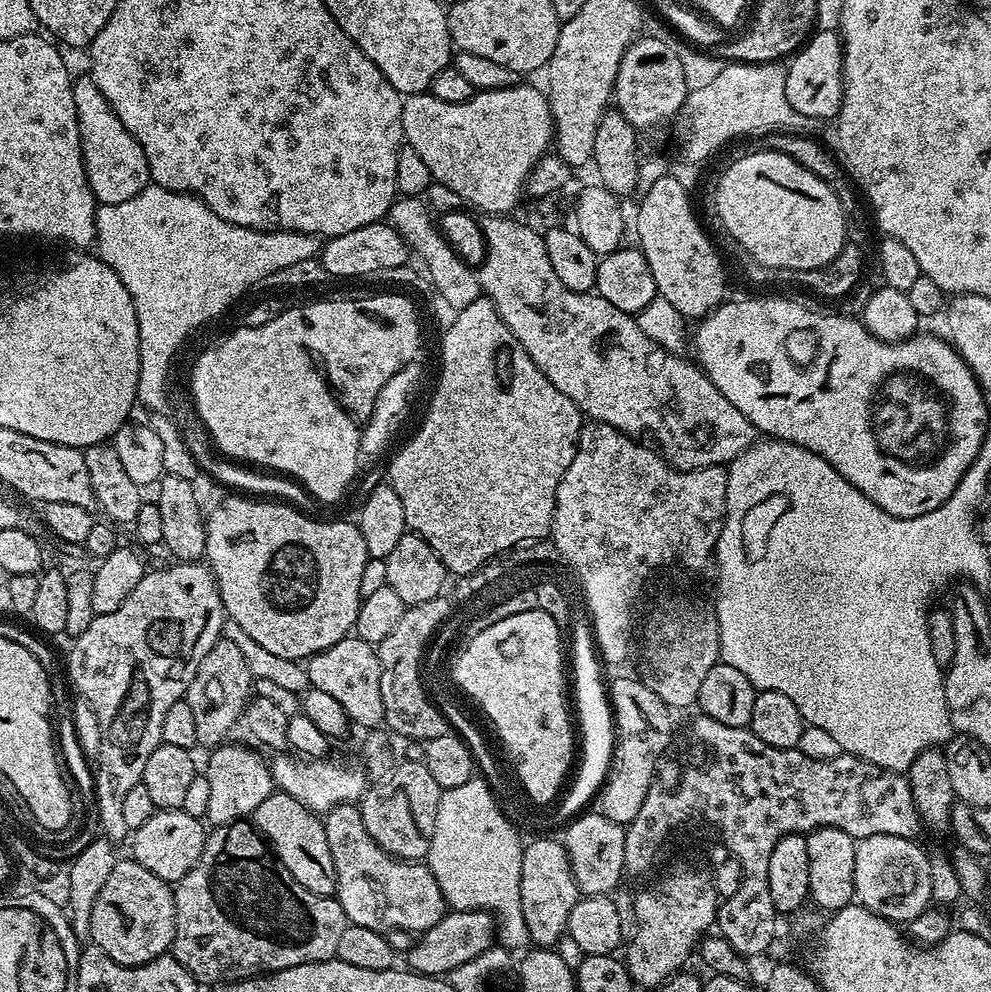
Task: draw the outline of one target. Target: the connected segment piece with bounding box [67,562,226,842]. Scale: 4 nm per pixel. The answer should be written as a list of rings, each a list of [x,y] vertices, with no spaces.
[[[172,562],[169,565],[169,568],[156,568],[153,572],[152,569],[145,571],[142,582],[138,582],[138,586],[134,586],[134,590],[130,590],[130,598],[126,598],[126,602],[122,602],[122,606],[118,606],[118,610],[114,610],[114,614],[96,615],[90,622],[90,627],[71,641],[72,649],[68,652],[69,677],[67,676],[67,679],[75,691],[76,688],[80,691],[79,695],[92,707],[94,714],[98,714],[98,726],[102,726],[102,750],[100,751],[100,759],[94,768],[94,793],[96,792],[94,816],[95,819],[100,819],[100,824],[104,827],[101,828],[103,835],[113,842],[127,841],[129,839],[130,830],[126,826],[122,815],[122,806],[125,802],[127,791],[135,784],[143,781],[146,762],[149,760],[150,754],[154,754],[154,750],[162,742],[162,721],[166,715],[166,710],[170,710],[170,706],[174,706],[174,702],[187,697],[190,682],[194,682],[194,674],[198,674],[198,666],[202,666],[202,658],[206,658],[206,654],[210,654],[210,646],[214,646],[216,641],[221,639],[226,623],[224,603],[220,597],[214,574],[207,563]]]

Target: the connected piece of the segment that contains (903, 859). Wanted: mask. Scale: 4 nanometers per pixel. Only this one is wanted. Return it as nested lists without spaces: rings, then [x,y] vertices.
[[[871,836],[859,841],[854,858],[855,899],[864,908],[893,922],[907,922],[918,918],[929,907],[929,853],[919,848],[916,840],[897,836]]]

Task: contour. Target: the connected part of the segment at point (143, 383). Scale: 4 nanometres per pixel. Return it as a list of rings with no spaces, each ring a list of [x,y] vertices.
[[[149,182],[142,191],[134,194],[134,198],[128,198],[126,202],[102,204],[97,207],[94,252],[102,262],[106,262],[106,266],[110,266],[110,270],[114,270],[114,274],[118,274],[118,278],[122,278],[122,286],[126,286],[126,290],[130,290],[130,298],[134,298],[134,310],[138,314],[138,338],[140,339],[140,377],[138,378],[136,399],[141,405],[144,403],[146,407],[153,408],[156,414],[160,414],[163,413],[160,411],[164,407],[167,409],[170,404],[170,392],[167,392],[164,387],[168,384],[168,371],[172,368],[172,355],[179,350],[180,343],[195,328],[200,328],[207,320],[222,315],[239,296],[246,295],[250,290],[253,291],[262,278],[267,278],[270,274],[275,274],[278,270],[290,266],[307,265],[311,261],[311,256],[313,259],[317,255],[318,238],[312,234],[302,234],[301,232],[259,232],[253,228],[243,228],[218,218],[218,214],[214,214],[214,210],[210,210],[210,206],[206,206],[196,196],[189,196],[186,192],[171,192],[162,186]]]

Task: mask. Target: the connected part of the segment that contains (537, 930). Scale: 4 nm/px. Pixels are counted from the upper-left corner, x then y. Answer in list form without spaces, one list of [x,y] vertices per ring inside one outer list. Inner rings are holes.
[[[559,839],[532,840],[524,844],[520,879],[522,916],[526,918],[529,941],[542,948],[552,948],[568,931],[570,910],[581,900],[582,893],[574,882],[568,852]]]

